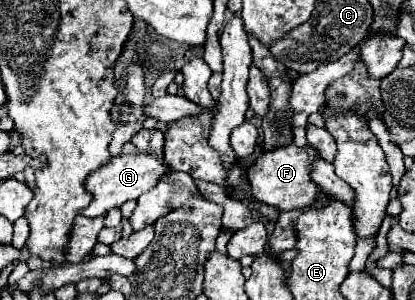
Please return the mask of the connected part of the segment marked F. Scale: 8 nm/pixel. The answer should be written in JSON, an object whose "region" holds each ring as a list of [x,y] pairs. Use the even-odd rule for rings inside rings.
{"region":[[[289,145],[289,147],[275,149],[271,153],[263,153],[247,169],[247,177],[249,177],[251,189],[253,189],[253,199],[279,207],[281,211],[311,207],[319,195],[319,185],[311,179],[311,167],[317,159],[321,159],[321,157],[317,157],[317,151],[309,145],[305,145],[305,151],[303,151],[303,147]]]}

